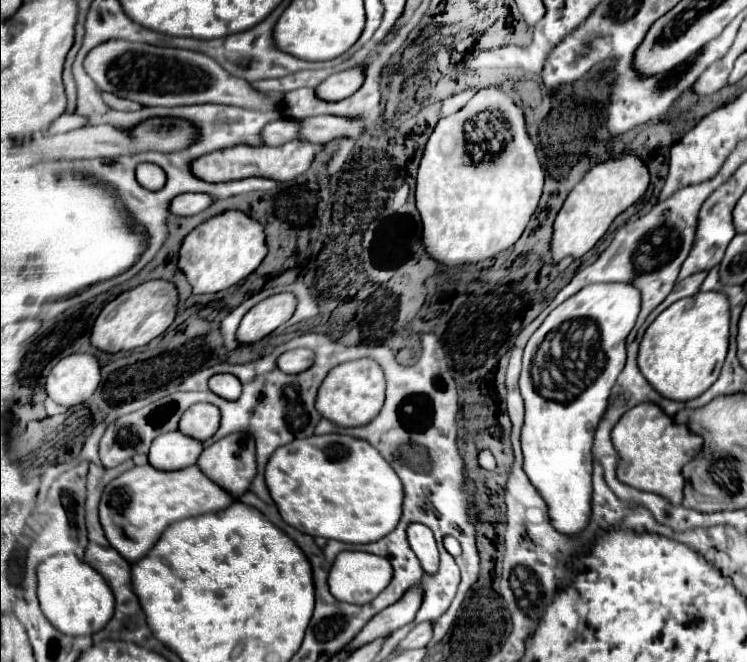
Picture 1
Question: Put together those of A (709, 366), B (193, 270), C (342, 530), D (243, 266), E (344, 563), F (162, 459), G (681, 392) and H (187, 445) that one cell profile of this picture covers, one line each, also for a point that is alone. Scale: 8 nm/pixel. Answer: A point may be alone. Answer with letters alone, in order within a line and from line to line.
A G
B D
C
E
F H

